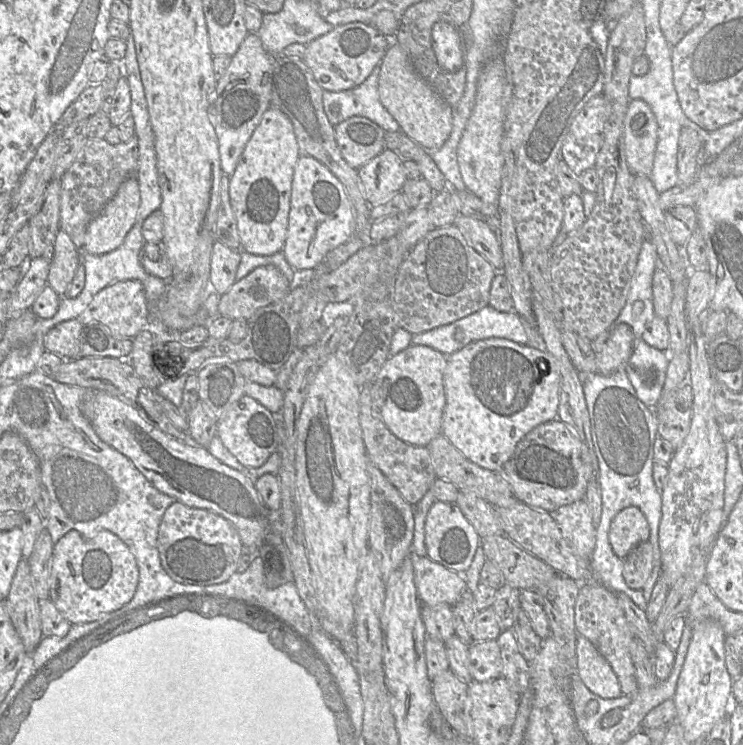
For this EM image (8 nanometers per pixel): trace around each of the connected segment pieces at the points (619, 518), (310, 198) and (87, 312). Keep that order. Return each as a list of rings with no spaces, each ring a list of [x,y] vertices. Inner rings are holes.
[[[636,506],[621,509],[611,520],[608,538],[614,553],[625,558],[640,543],[649,539],[650,527],[644,513]]]
[[[299,157],[294,169],[287,235],[282,249],[287,263],[295,270],[315,269],[323,263],[329,252],[348,242],[354,233],[354,212],[342,183],[315,158]]]
[[[126,280],[99,291],[77,319],[83,325],[99,322],[109,328],[115,339],[124,340],[134,339],[140,331],[149,326],[149,314],[149,303],[143,285],[138,280]]]

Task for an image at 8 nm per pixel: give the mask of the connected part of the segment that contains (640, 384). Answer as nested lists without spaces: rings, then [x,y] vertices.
[[[636,339],[624,366],[638,398],[654,411],[663,389],[669,357],[667,351],[658,350],[643,339]]]

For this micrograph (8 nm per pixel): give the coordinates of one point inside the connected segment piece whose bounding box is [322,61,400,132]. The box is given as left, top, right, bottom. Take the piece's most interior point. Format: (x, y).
(363, 100)

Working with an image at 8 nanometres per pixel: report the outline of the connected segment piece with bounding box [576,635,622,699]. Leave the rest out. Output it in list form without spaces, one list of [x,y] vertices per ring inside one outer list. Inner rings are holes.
[[[577,635],[576,669],[583,684],[601,698],[618,698],[621,693],[618,678],[609,662],[587,638]]]

